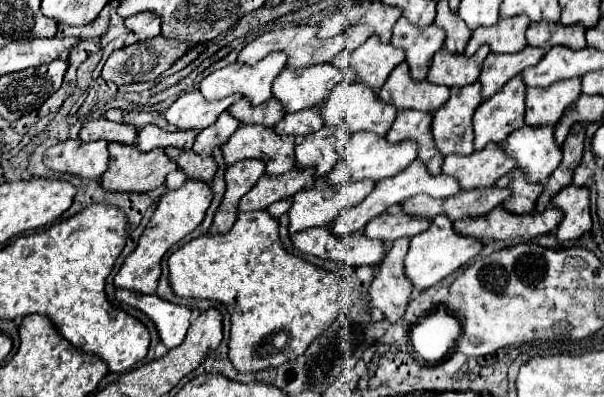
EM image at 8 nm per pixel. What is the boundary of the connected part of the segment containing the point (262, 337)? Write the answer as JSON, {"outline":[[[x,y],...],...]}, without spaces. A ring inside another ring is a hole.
{"outline":[[[265,210],[239,212],[237,222],[227,234],[203,234],[187,242],[169,256],[167,268],[169,284],[175,296],[217,300],[227,306],[233,330],[229,340],[229,360],[239,374],[259,372],[299,358],[309,344],[335,320],[339,312],[337,296],[345,288],[341,276],[315,268],[313,264],[287,254],[279,242],[279,222]]]}

